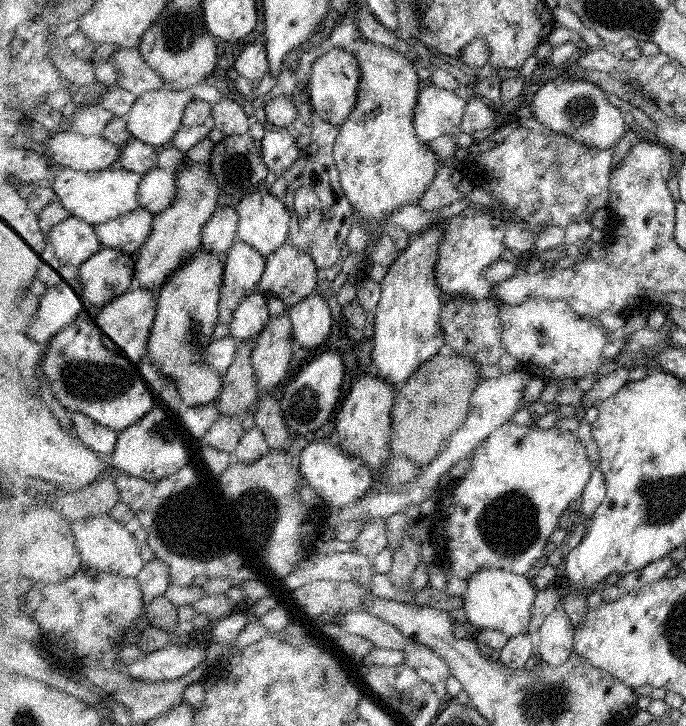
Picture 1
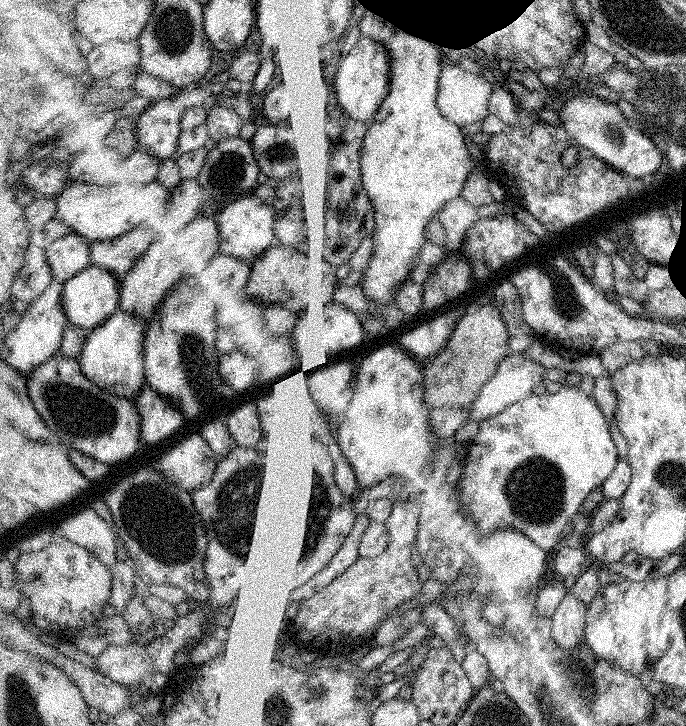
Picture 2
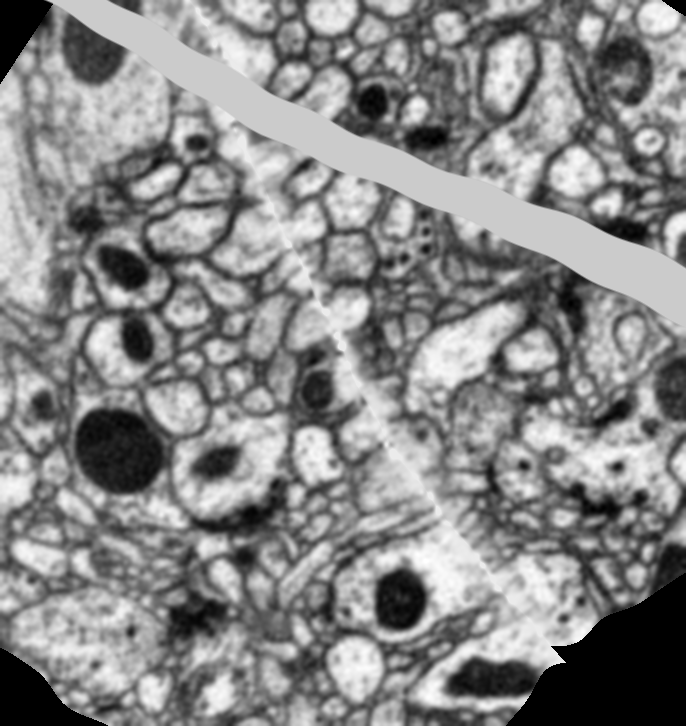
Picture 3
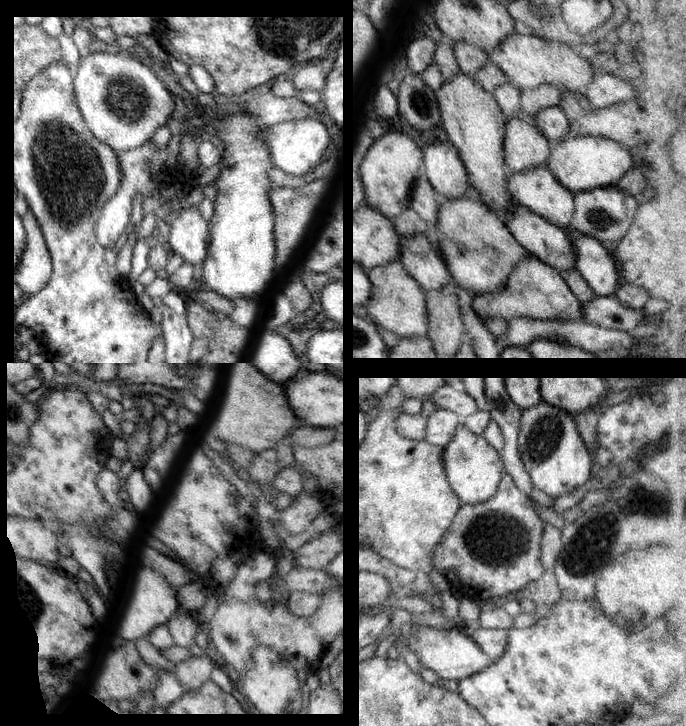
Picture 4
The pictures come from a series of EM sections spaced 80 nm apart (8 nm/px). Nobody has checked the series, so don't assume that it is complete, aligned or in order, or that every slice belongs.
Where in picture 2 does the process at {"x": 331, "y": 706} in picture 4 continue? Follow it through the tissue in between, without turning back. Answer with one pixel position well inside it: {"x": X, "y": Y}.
{"x": 397, "y": 717}

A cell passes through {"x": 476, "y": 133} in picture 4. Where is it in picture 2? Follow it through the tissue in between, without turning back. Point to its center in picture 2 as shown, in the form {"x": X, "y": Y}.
{"x": 166, "y": 263}

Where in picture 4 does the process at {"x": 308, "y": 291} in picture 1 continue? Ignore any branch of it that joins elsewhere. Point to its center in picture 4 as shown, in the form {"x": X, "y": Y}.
{"x": 368, "y": 238}

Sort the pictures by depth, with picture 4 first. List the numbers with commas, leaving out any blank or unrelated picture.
4, 3, 1, 2

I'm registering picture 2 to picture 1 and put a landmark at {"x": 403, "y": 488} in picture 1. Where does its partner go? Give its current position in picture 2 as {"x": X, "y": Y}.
{"x": 425, "y": 445}

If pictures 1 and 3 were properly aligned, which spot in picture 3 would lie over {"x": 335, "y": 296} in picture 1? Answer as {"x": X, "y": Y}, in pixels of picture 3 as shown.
{"x": 380, "y": 305}

